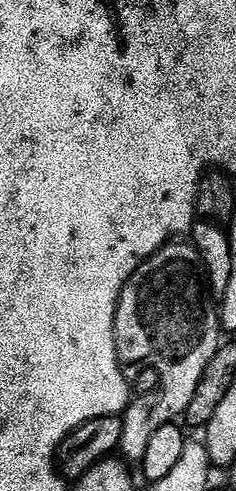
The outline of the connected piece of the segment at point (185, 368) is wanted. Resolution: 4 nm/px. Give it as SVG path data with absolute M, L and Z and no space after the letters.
M174 240L163 245L151 258L146 259L138 270L126 281L126 287L118 298L118 311L114 317L114 343L118 353L119 366L127 379L135 380L144 366L154 366L156 373L162 377L158 390L146 394L143 398L135 397L128 407L128 416L122 418L122 439L118 445L121 457L130 464L141 464L144 452L152 435L164 424L181 419L192 403L197 386L213 360L220 345L220 310L210 299L208 279L202 265L202 257L193 245Z

